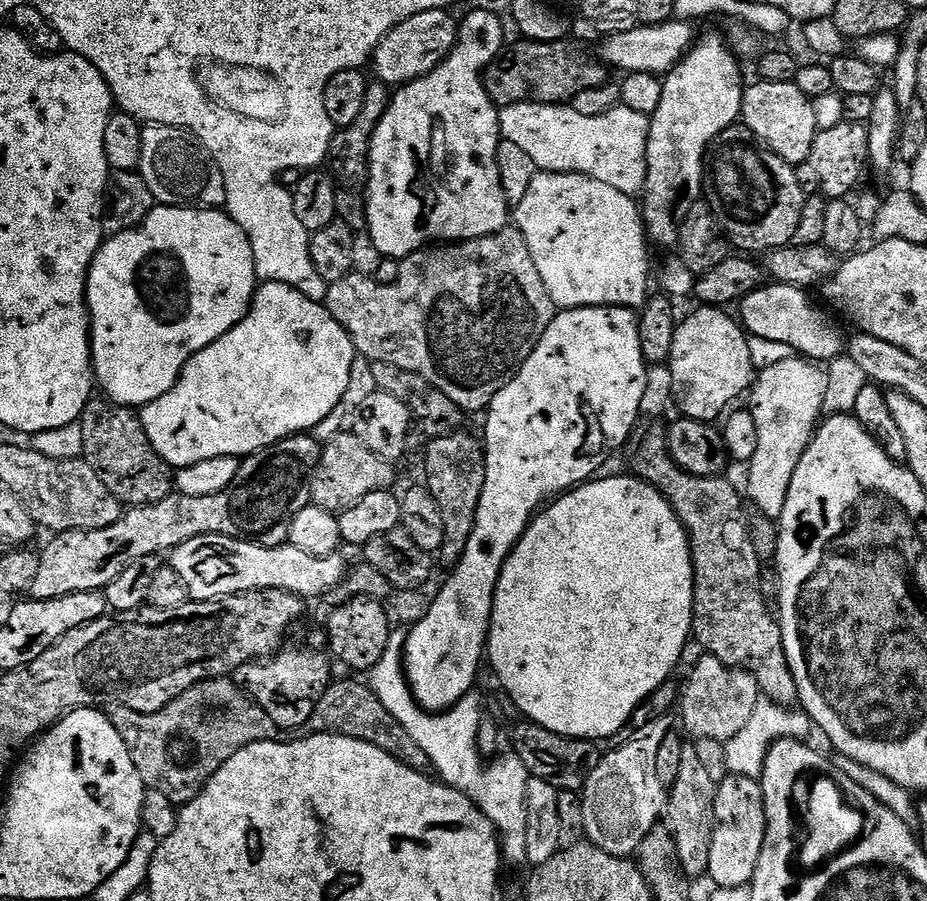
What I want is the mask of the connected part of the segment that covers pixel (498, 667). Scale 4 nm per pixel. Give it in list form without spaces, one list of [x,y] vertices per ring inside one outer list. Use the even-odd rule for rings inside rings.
[[[629,474],[629,476],[608,476],[608,477],[606,477],[606,478],[605,478],[605,480],[600,480],[600,479],[601,479],[601,478],[593,478],[593,479],[591,479],[591,480],[589,480],[589,481],[587,481],[587,482],[585,482],[585,483],[583,483],[583,484],[581,484],[581,485],[579,485],[579,486],[577,486],[577,487],[575,487],[575,488],[573,488],[573,489],[571,489],[571,490],[569,490],[569,491],[567,491],[567,492],[565,492],[565,493],[563,493],[563,495],[561,495],[561,496],[560,496],[560,497],[559,497],[559,498],[556,498],[556,499],[553,499],[553,500],[552,500],[552,501],[551,501],[551,503],[549,503],[549,504],[548,504],[548,505],[547,505],[547,507],[545,507],[545,508],[544,508],[544,509],[543,509],[543,511],[541,511],[541,512],[540,512],[540,513],[539,513],[539,515],[537,515],[537,516],[536,516],[536,517],[535,517],[535,519],[533,519],[533,521],[532,521],[532,523],[531,523],[531,524],[529,524],[529,526],[528,526],[528,528],[527,528],[527,529],[526,529],[526,530],[525,530],[525,532],[524,532],[524,536],[523,536],[523,537],[522,537],[522,539],[521,539],[521,540],[519,540],[519,542],[518,542],[518,543],[516,543],[516,545],[515,545],[515,546],[514,546],[514,550],[513,550],[513,551],[512,551],[512,552],[511,552],[511,553],[510,553],[510,555],[509,555],[509,556],[508,556],[508,560],[507,560],[507,562],[506,562],[506,563],[505,563],[505,564],[504,564],[504,565],[503,565],[503,566],[502,566],[502,574],[501,574],[501,575],[500,575],[500,577],[499,577],[499,578],[498,578],[498,586],[497,586],[497,587],[496,587],[496,597],[495,597],[495,598],[494,598],[494,606],[493,606],[493,607],[492,607],[492,625],[491,625],[491,626],[490,626],[490,630],[489,630],[489,631],[488,631],[488,647],[487,647],[487,649],[486,649],[486,660],[487,660],[487,663],[488,663],[488,664],[489,664],[489,665],[491,665],[491,666],[492,666],[492,668],[493,668],[493,670],[494,670],[494,671],[495,671],[495,672],[496,672],[496,677],[497,677],[497,679],[498,679],[498,680],[499,680],[499,687],[500,687],[500,688],[501,688],[501,689],[503,689],[503,690],[504,690],[504,692],[505,692],[505,693],[506,693],[506,694],[510,694],[510,698],[512,698],[512,699],[513,699],[513,701],[514,701],[514,703],[516,703],[516,709],[515,709],[515,711],[516,711],[516,712],[517,712],[517,713],[519,713],[519,715],[520,715],[520,716],[521,716],[521,714],[522,714],[522,715],[524,715],[524,716],[529,716],[529,717],[528,717],[528,718],[527,718],[527,719],[528,719],[528,720],[529,720],[529,721],[531,721],[531,723],[534,723],[534,724],[537,724],[537,725],[538,725],[538,726],[542,726],[542,727],[543,727],[543,728],[545,728],[545,729],[546,729],[546,730],[550,730],[550,731],[551,731],[551,732],[553,732],[553,733],[554,733],[554,734],[558,734],[558,735],[559,735],[559,736],[574,736],[574,737],[577,737],[577,738],[579,738],[579,739],[581,739],[581,740],[595,740],[595,741],[597,741],[597,742],[600,742],[600,741],[603,741],[603,740],[604,740],[604,739],[605,739],[605,738],[607,738],[607,737],[610,737],[610,736],[613,736],[613,734],[614,734],[614,733],[616,733],[616,732],[617,732],[617,731],[618,731],[618,730],[622,730],[622,729],[623,729],[623,728],[625,728],[625,727],[626,727],[626,725],[627,725],[627,724],[628,724],[628,723],[629,723],[629,721],[628,721],[628,719],[630,719],[630,718],[631,718],[631,716],[632,716],[632,715],[634,715],[634,714],[635,714],[635,712],[638,712],[638,709],[639,709],[639,708],[640,708],[640,707],[641,707],[641,705],[643,705],[643,703],[644,703],[644,701],[645,701],[645,700],[647,700],[647,698],[648,698],[648,696],[649,696],[649,694],[650,694],[650,693],[651,693],[651,692],[653,692],[653,691],[654,691],[654,690],[658,690],[658,686],[662,686],[662,685],[663,685],[663,684],[664,684],[664,683],[666,683],[666,681],[667,681],[667,680],[669,680],[669,679],[670,679],[670,677],[671,677],[671,676],[672,676],[672,675],[673,675],[673,673],[672,673],[672,671],[674,671],[674,670],[675,670],[675,668],[676,668],[676,663],[678,663],[678,662],[679,662],[679,660],[680,660],[680,659],[682,659],[682,658],[683,658],[683,656],[684,656],[684,647],[686,647],[686,646],[687,646],[687,644],[688,644],[688,640],[689,640],[689,644],[690,644],[690,637],[691,637],[691,636],[692,636],[692,603],[693,603],[693,602],[694,602],[694,578],[695,578],[695,577],[696,577],[696,575],[695,575],[695,574],[694,574],[694,570],[693,570],[693,569],[692,569],[692,546],[691,546],[691,544],[689,544],[689,542],[688,542],[688,534],[687,534],[687,532],[685,532],[685,531],[684,531],[684,527],[682,527],[682,525],[680,525],[680,519],[678,519],[678,518],[677,518],[677,517],[676,517],[676,515],[675,515],[675,514],[674,514],[674,510],[673,510],[673,509],[672,509],[672,507],[671,507],[671,506],[670,506],[670,505],[668,505],[668,503],[667,503],[667,502],[666,502],[666,498],[665,498],[665,497],[664,497],[664,496],[663,496],[663,494],[662,494],[662,493],[661,493],[661,492],[659,492],[659,491],[658,491],[658,490],[654,490],[654,486],[653,486],[653,485],[652,485],[652,484],[647,484],[647,483],[646,483],[646,481],[644,481],[644,480],[641,480],[641,479],[640,479],[640,477],[639,477],[639,476],[637,476],[637,475],[635,475],[635,474]]]

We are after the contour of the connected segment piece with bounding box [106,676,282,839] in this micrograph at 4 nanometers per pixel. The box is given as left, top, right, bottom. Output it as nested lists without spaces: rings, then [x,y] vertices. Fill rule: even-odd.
[[[227,676],[203,680],[174,698],[161,712],[142,714],[118,704],[109,707],[106,715],[114,730],[118,730],[122,742],[126,742],[130,759],[134,761],[145,789],[148,789],[143,800],[141,823],[145,831],[160,839],[169,837],[176,829],[177,808],[192,802],[208,785],[208,779],[227,760],[234,758],[238,750],[254,742],[279,740],[282,736],[282,729],[274,722],[274,718],[270,718],[270,714],[266,714],[266,710],[262,710],[262,706],[258,706],[235,679]],[[211,700],[220,708],[220,720],[196,720],[196,716],[204,712],[203,704]],[[179,732],[189,732],[196,739],[196,760],[189,764],[179,764],[172,757],[172,739]]]

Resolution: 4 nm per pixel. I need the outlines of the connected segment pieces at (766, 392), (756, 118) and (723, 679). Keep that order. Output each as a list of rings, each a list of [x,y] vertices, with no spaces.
[[[795,358],[763,369],[750,389],[756,449],[754,458],[746,464],[746,496],[756,503],[755,511],[766,514],[774,521],[780,519],[786,506],[786,494],[790,494],[790,478],[794,478],[794,470],[798,470],[798,462],[802,462],[802,454],[806,454],[808,443],[821,423],[827,385],[828,373],[823,367],[804,358]]]
[[[766,82],[749,83],[744,90],[744,101],[740,107],[743,127],[752,131],[778,158],[793,166],[809,163],[817,134],[814,122],[814,106],[796,83]]]
[[[704,654],[701,660],[692,668],[692,673],[688,676],[688,681],[683,681],[682,695],[678,705],[678,713],[684,719],[683,731],[689,732],[693,741],[705,740],[706,738],[714,738],[715,740],[723,740],[727,742],[730,738],[734,738],[734,734],[738,734],[746,726],[746,722],[750,722],[750,718],[754,715],[754,706],[758,706],[758,702],[762,699],[762,693],[758,682],[750,674],[746,674],[737,668],[726,666],[722,662],[718,662],[718,658]]]

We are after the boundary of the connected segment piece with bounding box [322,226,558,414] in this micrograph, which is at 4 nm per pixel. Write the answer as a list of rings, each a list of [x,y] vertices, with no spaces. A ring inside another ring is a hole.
[[[515,226],[503,228],[501,232],[495,232],[482,238],[444,242],[439,246],[421,248],[419,252],[410,254],[400,261],[398,280],[393,284],[380,284],[371,276],[355,274],[347,276],[328,286],[327,298],[322,302],[328,313],[348,331],[348,337],[352,340],[352,345],[359,355],[371,362],[390,362],[394,366],[402,366],[402,370],[426,378],[426,382],[430,382],[435,388],[442,390],[442,394],[446,394],[446,398],[450,398],[450,402],[454,402],[468,414],[471,412],[483,413],[494,398],[494,394],[498,394],[498,390],[505,388],[516,377],[516,371],[524,365],[526,358],[530,358],[534,346],[538,346],[542,334],[546,334],[552,317],[558,311],[542,282],[542,274],[538,274],[538,266],[534,266],[534,258],[530,258],[530,246],[526,246],[524,233]]]

